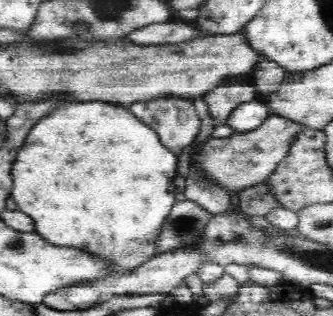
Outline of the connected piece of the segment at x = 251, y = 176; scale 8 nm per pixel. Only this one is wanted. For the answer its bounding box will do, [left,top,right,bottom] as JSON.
[192,114,307,193]

